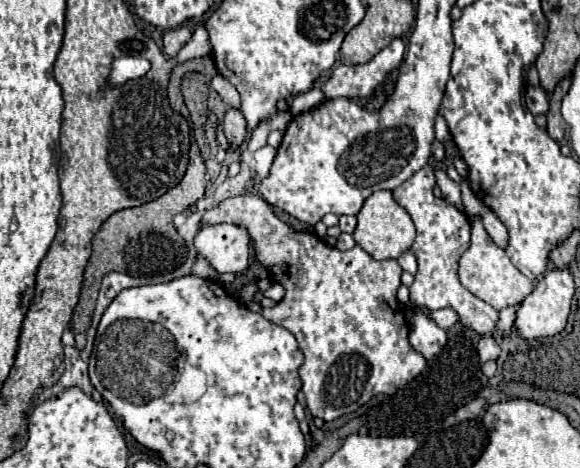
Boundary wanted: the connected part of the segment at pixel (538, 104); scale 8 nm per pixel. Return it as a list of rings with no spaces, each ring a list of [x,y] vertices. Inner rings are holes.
[[[531,84],[525,90],[525,104],[533,114],[545,114],[547,108],[549,108],[547,94],[543,92],[543,88],[541,86],[531,86]]]

